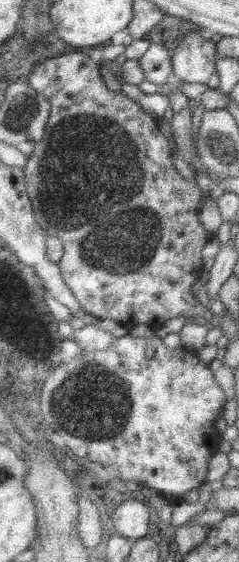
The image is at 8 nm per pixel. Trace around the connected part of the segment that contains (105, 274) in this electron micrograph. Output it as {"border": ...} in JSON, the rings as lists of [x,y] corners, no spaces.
{"border":[[[80,52],[64,53],[58,57],[44,58],[32,67],[28,76],[28,84],[48,99],[50,103],[50,116],[46,123],[46,130],[42,139],[36,143],[34,151],[27,157],[28,161],[22,168],[25,174],[26,190],[33,206],[36,222],[48,234],[58,237],[63,242],[64,254],[58,261],[61,278],[66,287],[72,291],[75,300],[79,303],[81,310],[88,312],[100,319],[110,319],[127,326],[128,330],[139,324],[158,327],[171,318],[182,316],[188,321],[198,320],[204,323],[210,322],[214,317],[210,310],[206,310],[194,296],[193,285],[203,272],[202,249],[213,237],[200,224],[198,210],[200,203],[208,196],[202,192],[195,179],[186,179],[174,168],[172,152],[169,142],[162,133],[160,121],[152,114],[144,112],[135,100],[128,98],[121,90],[112,91],[108,89],[100,74],[100,63],[93,56]]]}

